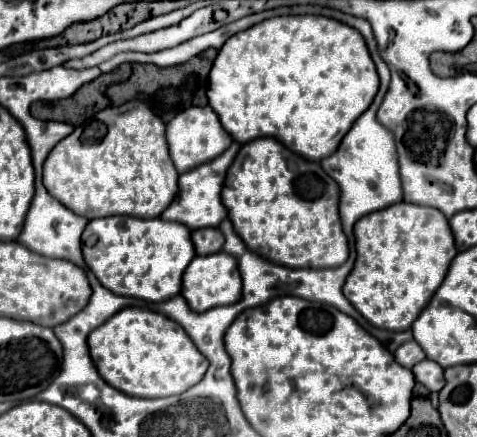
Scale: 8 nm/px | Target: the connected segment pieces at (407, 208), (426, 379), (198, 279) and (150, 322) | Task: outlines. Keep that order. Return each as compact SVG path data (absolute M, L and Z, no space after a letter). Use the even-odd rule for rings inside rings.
M396 203L386 211L362 217L356 227L356 263L344 283L344 295L374 327L408 331L442 285L456 257L448 219L434 207Z
M424 359L422 363L418 363L412 369L412 373L416 381L420 381L428 391L440 391L444 387L444 369L430 359Z
M218 251L214 255L196 255L190 267L184 271L182 281L184 281L182 297L188 301L192 311L198 311L198 313L204 313L206 309L220 307L220 305L232 305L242 297L242 279L240 279L238 263L226 251Z
M144 307L118 311L88 335L88 347L102 379L132 397L180 395L196 385L208 369L208 359L196 349L178 323Z

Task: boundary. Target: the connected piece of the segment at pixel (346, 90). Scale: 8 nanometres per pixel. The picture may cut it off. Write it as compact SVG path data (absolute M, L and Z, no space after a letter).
M284 15L284 17L272 17L272 19L266 19L262 23L256 23L252 27L248 27L246 31L240 31L236 35L232 35L220 49L214 65L212 65L212 71L208 75L208 105L216 111L216 115L220 117L220 123L222 127L226 127L226 131L230 133L230 137L238 143L248 143L256 137L276 137L282 145L286 145L286 149L302 155L304 159L310 159L310 161L320 161L328 155L332 155L340 141L344 139L344 135L350 131L352 123L370 107L374 95L378 93L378 73L376 73L376 65L370 57L370 51L366 47L366 41L362 39L362 35L358 35L358 31L354 31L352 27L346 27L342 25L340 21L336 19L330 19L330 17L324 17L324 15Z

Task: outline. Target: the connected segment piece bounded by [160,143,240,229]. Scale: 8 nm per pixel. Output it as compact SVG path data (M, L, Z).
M232 143L222 155L218 155L218 159L212 159L210 163L204 163L202 167L196 167L194 171L186 171L180 175L180 191L176 195L176 199L166 207L166 211L160 215L166 221L178 221L184 223L190 229L198 229L198 227L218 227L222 223L222 219L226 219L226 207L222 205L220 193L222 193L222 183L224 177L228 173L230 163L234 161L236 153L238 153L240 145Z

